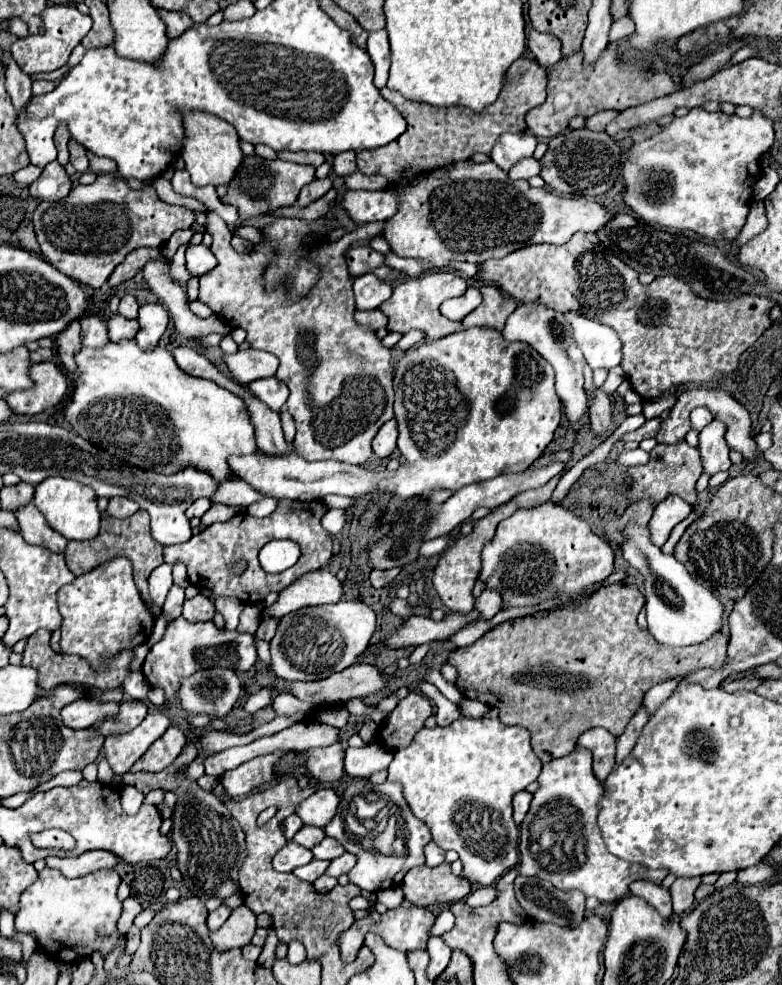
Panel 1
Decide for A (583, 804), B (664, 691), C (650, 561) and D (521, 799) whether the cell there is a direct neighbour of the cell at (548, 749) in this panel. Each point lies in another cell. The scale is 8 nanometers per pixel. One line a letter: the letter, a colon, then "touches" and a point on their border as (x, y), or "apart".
A: touches (561, 756)
B: touches (662, 682)
C: touches (680, 646)
D: apart

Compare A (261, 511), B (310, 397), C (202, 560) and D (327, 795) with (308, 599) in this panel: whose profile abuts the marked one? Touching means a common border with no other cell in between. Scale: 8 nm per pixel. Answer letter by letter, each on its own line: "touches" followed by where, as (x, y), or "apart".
A: apart
B: apart
C: touches (300, 575)
D: apart

